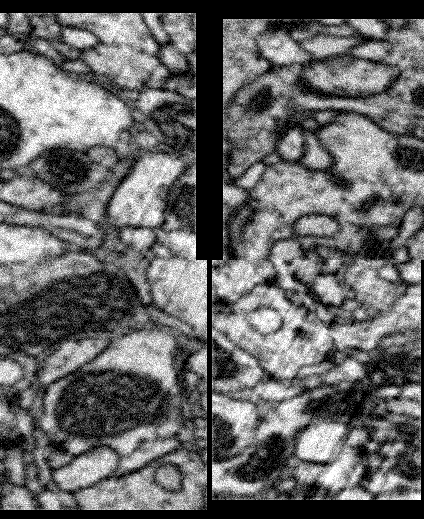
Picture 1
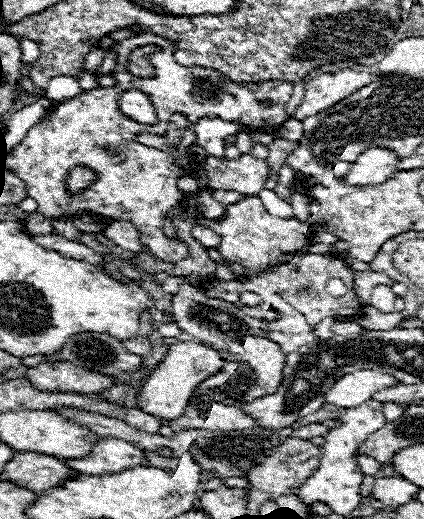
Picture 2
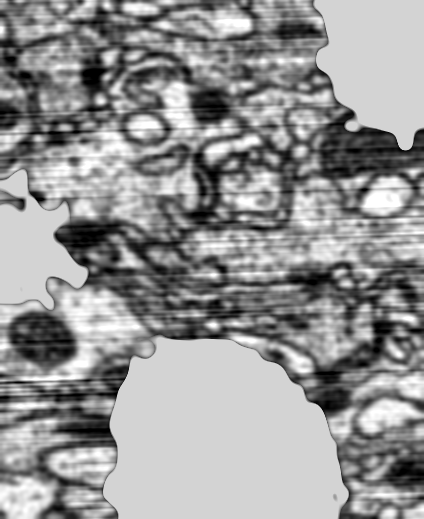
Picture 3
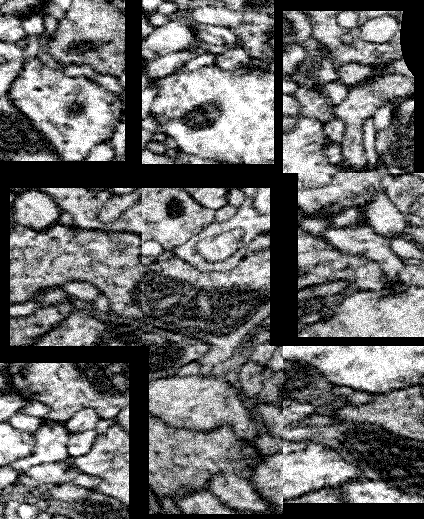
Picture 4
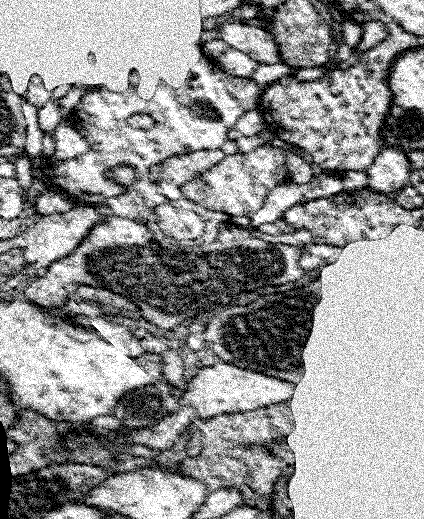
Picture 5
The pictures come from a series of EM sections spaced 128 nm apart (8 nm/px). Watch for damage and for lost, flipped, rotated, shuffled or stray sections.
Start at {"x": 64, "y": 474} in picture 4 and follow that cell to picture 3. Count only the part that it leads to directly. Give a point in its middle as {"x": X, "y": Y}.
{"x": 416, "y": 432}

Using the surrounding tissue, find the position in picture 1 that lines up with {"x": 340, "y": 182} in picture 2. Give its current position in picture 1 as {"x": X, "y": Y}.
{"x": 74, "y": 475}

